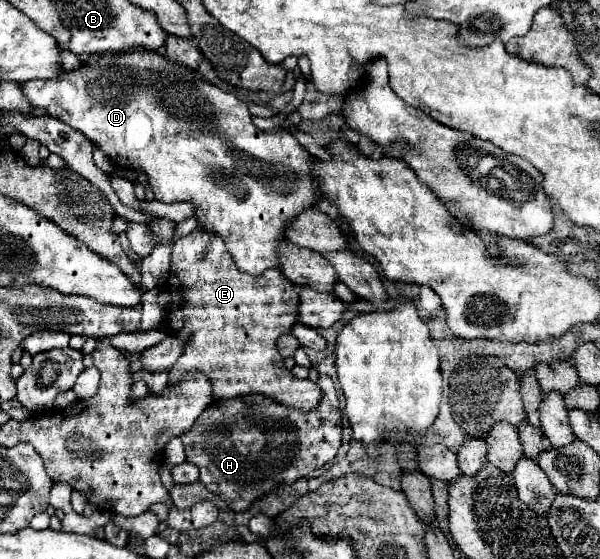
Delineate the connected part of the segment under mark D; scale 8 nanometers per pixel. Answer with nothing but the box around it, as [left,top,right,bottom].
[20,49,322,275]

